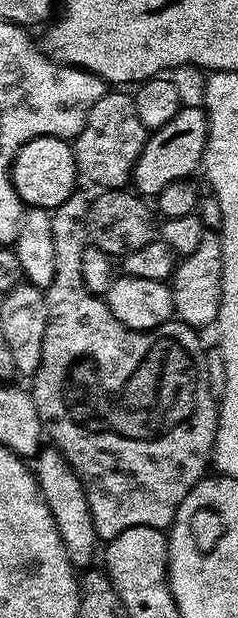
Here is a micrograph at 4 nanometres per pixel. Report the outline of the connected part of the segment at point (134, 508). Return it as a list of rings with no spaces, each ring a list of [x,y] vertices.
[[[75,192],[72,196],[68,196],[68,200],[64,200],[64,204],[60,204],[52,211],[50,219],[52,220],[52,245],[56,252],[56,272],[52,272],[52,284],[45,287],[44,293],[46,295],[46,327],[44,328],[44,340],[42,341],[42,351],[40,352],[40,364],[38,370],[32,375],[32,393],[34,395],[34,403],[36,404],[36,412],[42,421],[42,428],[45,437],[49,439],[53,445],[58,447],[58,451],[66,457],[68,464],[72,464],[74,471],[78,473],[78,478],[82,482],[84,488],[84,496],[88,496],[88,508],[92,512],[92,520],[94,527],[98,533],[99,539],[109,540],[120,536],[120,532],[124,532],[124,528],[136,528],[137,526],[147,526],[148,528],[156,528],[157,530],[165,531],[174,523],[176,512],[180,508],[180,504],[184,500],[184,496],[188,496],[188,492],[193,486],[207,477],[209,467],[212,462],[212,455],[214,452],[214,441],[216,440],[216,432],[218,431],[218,412],[220,409],[219,399],[216,397],[216,390],[210,387],[210,366],[206,363],[206,350],[202,347],[202,342],[198,339],[199,331],[195,327],[187,326],[186,323],[177,320],[171,320],[160,324],[151,330],[133,330],[124,324],[120,324],[120,320],[116,320],[116,316],[112,316],[112,312],[108,308],[108,304],[99,295],[93,294],[90,289],[84,284],[84,275],[80,272],[80,260],[84,256],[84,248],[88,245],[88,235],[86,233],[86,217],[88,216],[88,208],[90,207],[90,198],[87,195],[82,195],[82,192]]]

